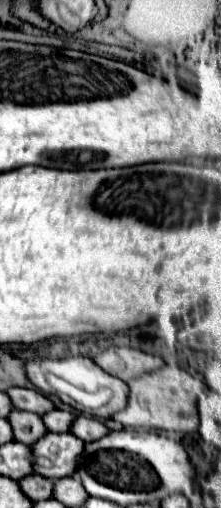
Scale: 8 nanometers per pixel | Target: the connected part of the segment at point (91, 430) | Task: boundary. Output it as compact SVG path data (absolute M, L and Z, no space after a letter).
M79 415L73 423L73 429L71 429L73 435L77 435L79 439L83 439L85 443L91 443L91 441L99 441L101 437L105 437L109 433L109 429L97 421L97 419L91 419L91 417L85 417L85 415Z

